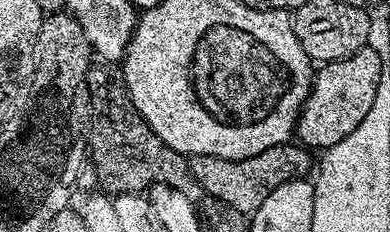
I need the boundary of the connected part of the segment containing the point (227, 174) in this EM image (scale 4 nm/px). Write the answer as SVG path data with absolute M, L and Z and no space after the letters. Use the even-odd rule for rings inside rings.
M290 141L275 145L271 149L263 149L263 153L246 159L194 155L189 159L189 163L191 173L195 175L196 181L199 181L204 194L231 205L231 209L252 213L259 209L279 185L289 179L299 179L310 174L308 154L310 155L310 152L304 146Z

